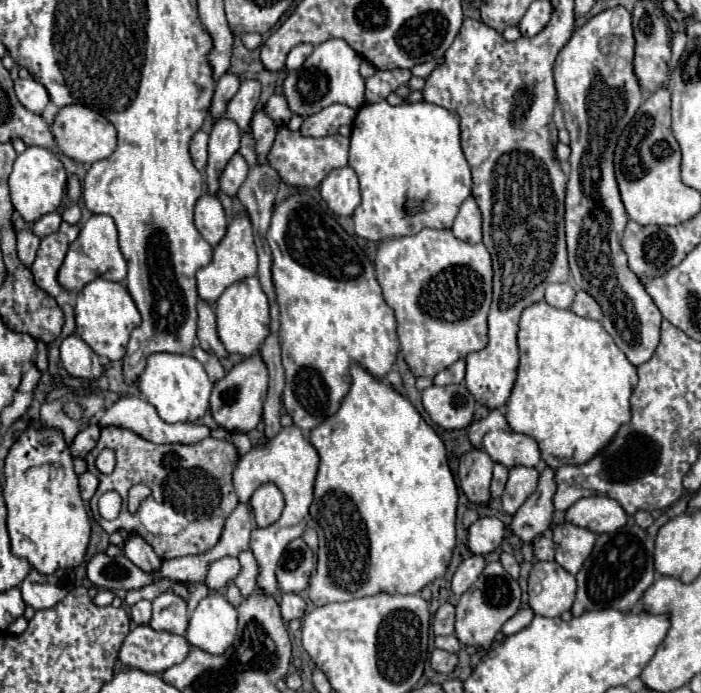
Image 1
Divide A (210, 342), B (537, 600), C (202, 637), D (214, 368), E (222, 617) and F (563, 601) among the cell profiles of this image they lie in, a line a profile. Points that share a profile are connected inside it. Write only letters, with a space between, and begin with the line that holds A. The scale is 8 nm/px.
A
B F
C E
D

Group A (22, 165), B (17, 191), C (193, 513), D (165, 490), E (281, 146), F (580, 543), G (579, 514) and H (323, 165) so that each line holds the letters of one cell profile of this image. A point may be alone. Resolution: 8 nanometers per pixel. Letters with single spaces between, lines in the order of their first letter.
A B
C D
E H
F
G

